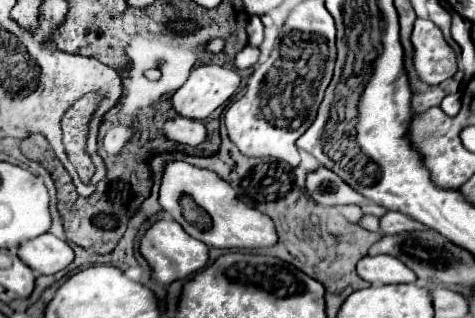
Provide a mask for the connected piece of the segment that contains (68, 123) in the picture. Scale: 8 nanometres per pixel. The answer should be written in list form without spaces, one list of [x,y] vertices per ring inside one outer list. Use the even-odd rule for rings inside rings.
[[[86,94],[81,100],[77,100],[73,104],[71,110],[67,110],[67,114],[63,116],[61,121],[63,144],[68,158],[83,182],[89,182],[89,178],[95,172],[89,156],[83,150],[85,148],[87,122],[91,118],[95,106],[98,106],[103,98],[103,94]]]

